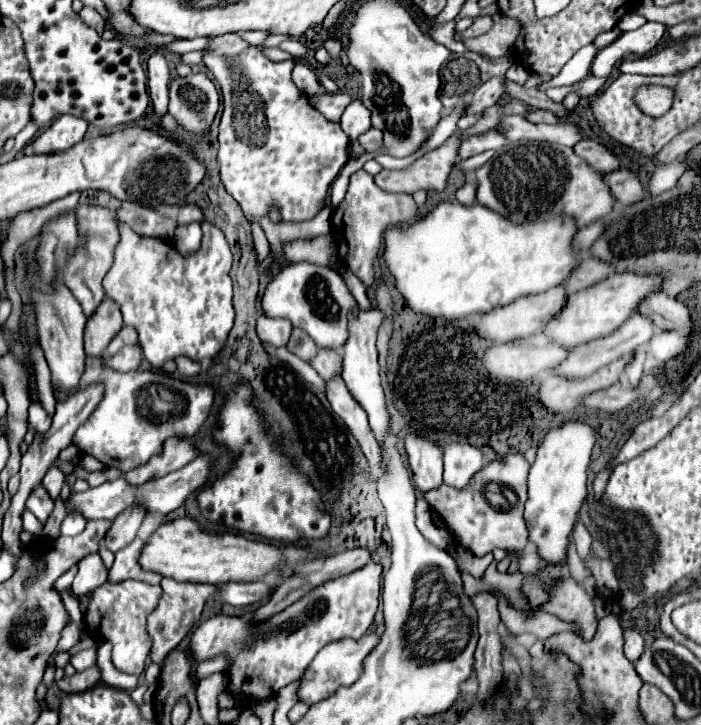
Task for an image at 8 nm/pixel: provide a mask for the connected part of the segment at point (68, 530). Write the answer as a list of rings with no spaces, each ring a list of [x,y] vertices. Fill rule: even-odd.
[[[72,513],[66,515],[66,519],[62,521],[62,527],[60,527],[60,535],[68,535],[68,537],[74,537],[78,533],[84,531],[84,525],[86,521],[82,517],[72,517]]]

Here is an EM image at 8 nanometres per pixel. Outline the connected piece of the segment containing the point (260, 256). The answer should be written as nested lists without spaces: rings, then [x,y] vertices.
[[[252,225],[252,243],[254,243],[258,265],[262,265],[264,259],[268,257],[268,253],[270,253],[270,245],[268,245],[268,239],[266,239],[264,231],[258,225]]]

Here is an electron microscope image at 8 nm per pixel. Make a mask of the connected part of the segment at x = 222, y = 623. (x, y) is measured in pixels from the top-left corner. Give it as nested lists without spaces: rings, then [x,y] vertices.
[[[370,561],[350,575],[318,585],[294,605],[260,625],[240,617],[216,615],[194,631],[190,651],[196,661],[228,653],[232,659],[228,689],[230,693],[242,695],[248,703],[274,697],[280,687],[304,675],[324,645],[344,637],[360,639],[368,631],[380,605],[380,577],[382,565]]]

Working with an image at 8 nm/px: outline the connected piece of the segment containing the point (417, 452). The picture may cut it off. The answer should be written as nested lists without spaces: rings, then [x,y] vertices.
[[[408,433],[406,455],[414,473],[414,485],[420,491],[442,485],[442,449],[432,439],[424,439],[418,433]]]

